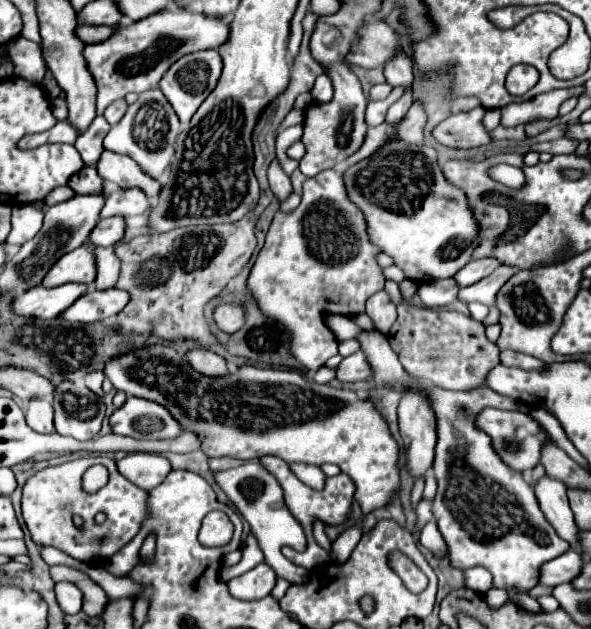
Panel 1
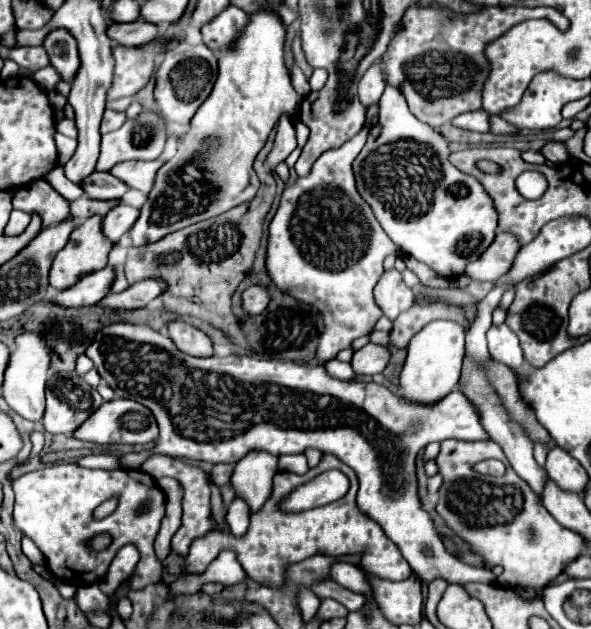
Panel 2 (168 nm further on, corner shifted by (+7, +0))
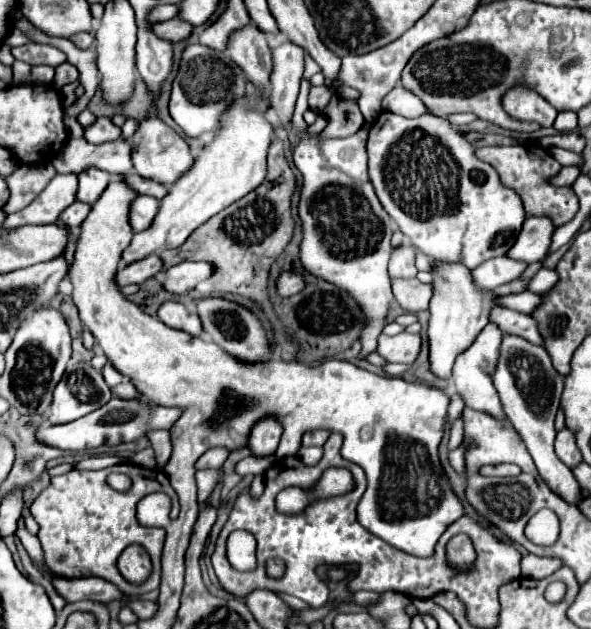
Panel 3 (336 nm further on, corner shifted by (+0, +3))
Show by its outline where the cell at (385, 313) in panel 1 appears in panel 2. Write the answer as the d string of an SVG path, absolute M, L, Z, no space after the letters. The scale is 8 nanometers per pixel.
M390 270L390 272L384 272L382 278L378 280L374 288L374 302L378 304L378 308L386 318L394 320L400 312L410 308L410 304L414 302L414 296L412 296L412 290L406 284L402 284L400 272Z

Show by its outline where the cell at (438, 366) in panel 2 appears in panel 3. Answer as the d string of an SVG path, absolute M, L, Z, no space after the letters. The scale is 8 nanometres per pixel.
M439 259L433 261L433 297L429 307L429 361L431 371L437 377L451 377L455 357L475 341L477 333L487 325L493 307L499 307L497 293L477 287L473 283L471 269Z

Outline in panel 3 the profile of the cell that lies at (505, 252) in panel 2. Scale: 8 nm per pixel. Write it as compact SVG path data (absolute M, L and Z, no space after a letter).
M527 217L519 237L517 245L507 253L509 257L517 257L519 261L543 261L551 247L551 237L557 227L549 217Z

